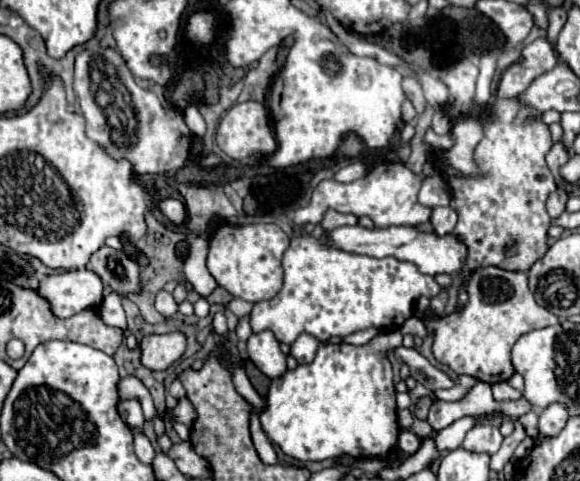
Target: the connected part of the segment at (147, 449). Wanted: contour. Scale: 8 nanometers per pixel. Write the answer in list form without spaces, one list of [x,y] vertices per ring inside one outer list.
[[[132,429],[132,435],[134,435],[134,451],[136,451],[138,459],[142,463],[152,463],[156,451],[154,451],[152,443],[148,441],[148,437],[142,431],[134,431],[134,429]]]

